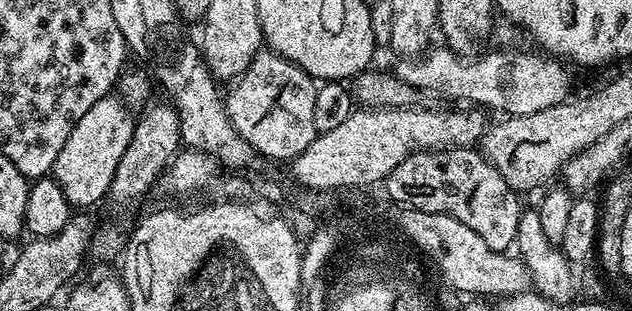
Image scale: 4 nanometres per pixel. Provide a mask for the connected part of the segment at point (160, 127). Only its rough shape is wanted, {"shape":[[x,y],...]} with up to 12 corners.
{"shape":[[169,100],[137,114],[108,201],[134,205],[179,152]]}

